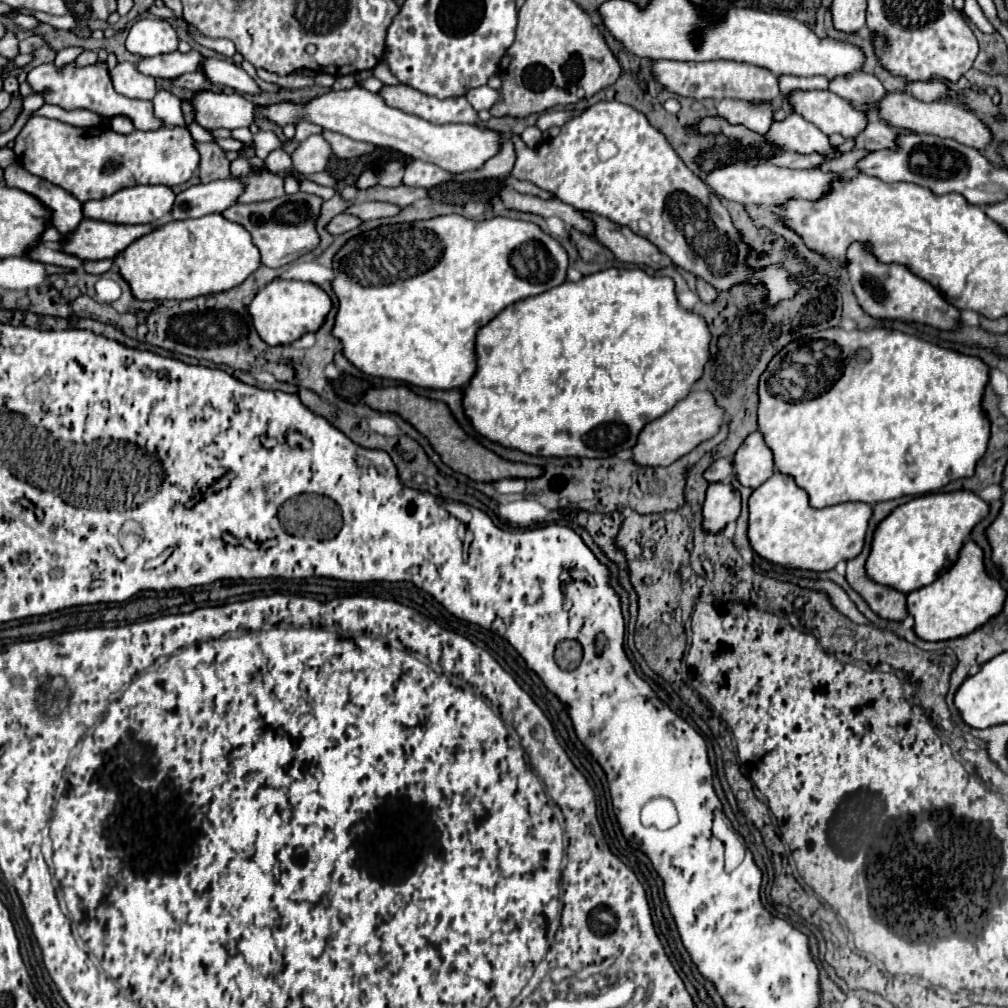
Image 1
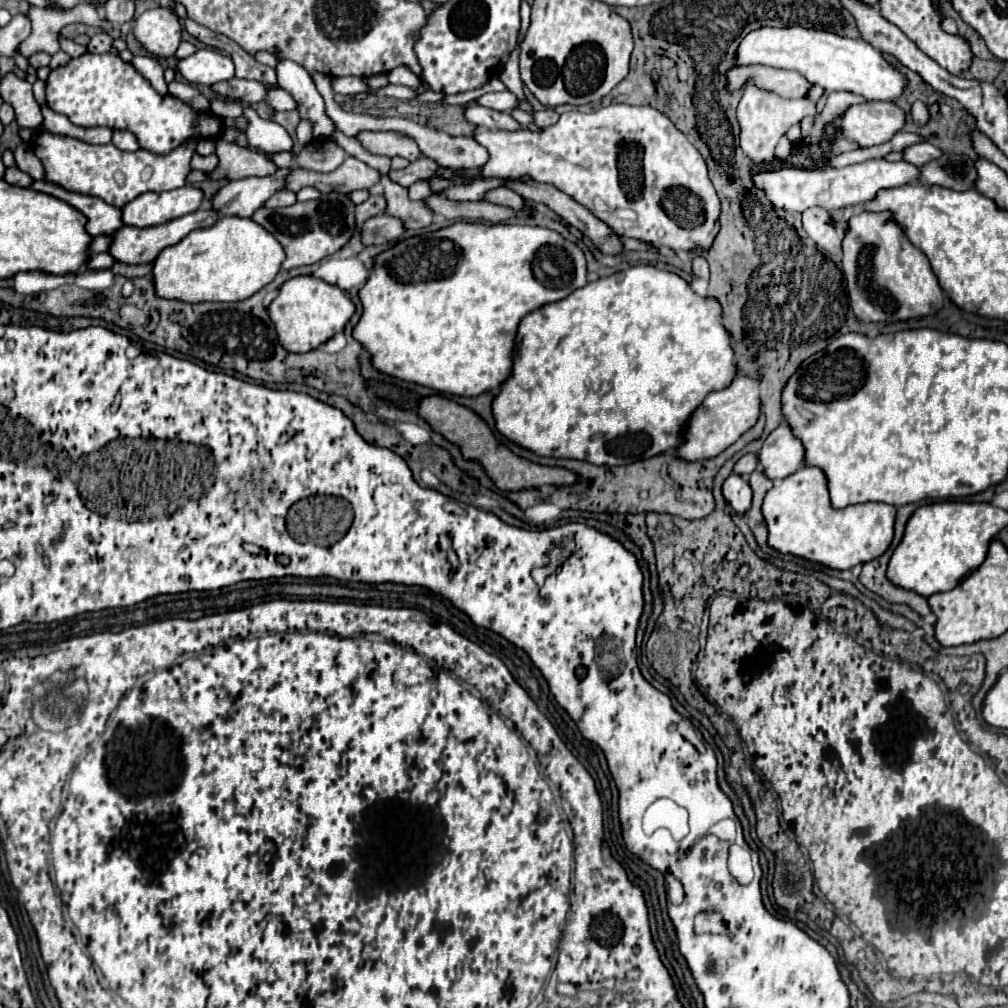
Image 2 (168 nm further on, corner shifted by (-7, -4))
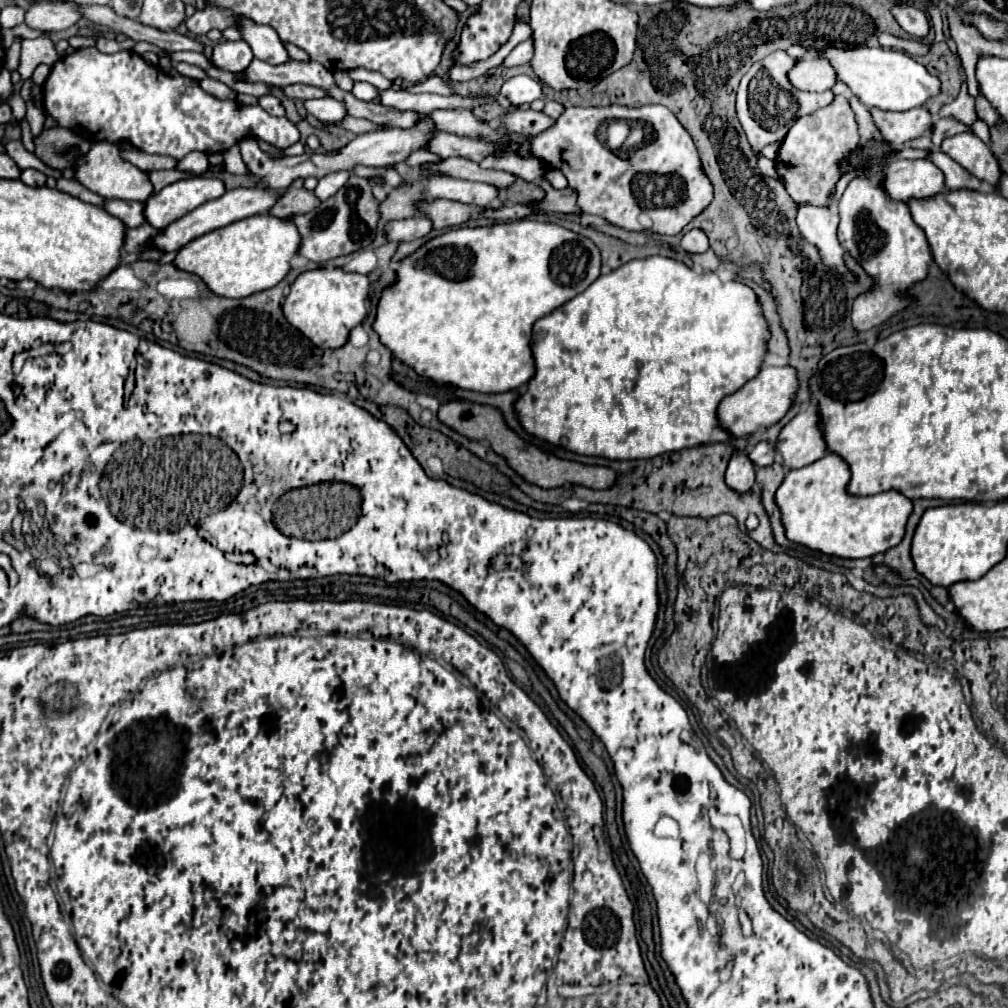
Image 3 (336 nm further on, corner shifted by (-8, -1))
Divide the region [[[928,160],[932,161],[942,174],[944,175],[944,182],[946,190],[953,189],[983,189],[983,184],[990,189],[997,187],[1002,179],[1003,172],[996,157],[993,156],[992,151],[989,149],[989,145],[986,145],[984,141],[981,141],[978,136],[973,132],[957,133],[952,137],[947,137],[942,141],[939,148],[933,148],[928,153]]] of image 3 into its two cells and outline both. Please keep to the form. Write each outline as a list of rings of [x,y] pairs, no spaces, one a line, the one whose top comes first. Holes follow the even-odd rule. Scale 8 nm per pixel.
[[[973,132],[957,133],[947,137],[939,148],[984,185],[986,183],[990,185],[986,187],[994,189],[1000,183],[1003,172],[996,157],[993,156],[989,145],[981,141]]]
[[[933,148],[928,153],[928,160],[942,171],[946,190],[973,189],[975,191],[983,189],[983,183],[977,177],[968,173],[962,165],[952,160],[952,157],[949,157],[940,148]]]

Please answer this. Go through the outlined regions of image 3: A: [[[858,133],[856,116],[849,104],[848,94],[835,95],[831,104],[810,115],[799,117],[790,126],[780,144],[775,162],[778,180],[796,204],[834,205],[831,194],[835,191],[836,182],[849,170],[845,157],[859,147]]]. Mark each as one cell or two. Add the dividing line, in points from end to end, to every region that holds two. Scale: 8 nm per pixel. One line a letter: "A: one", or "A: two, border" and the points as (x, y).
A: one

